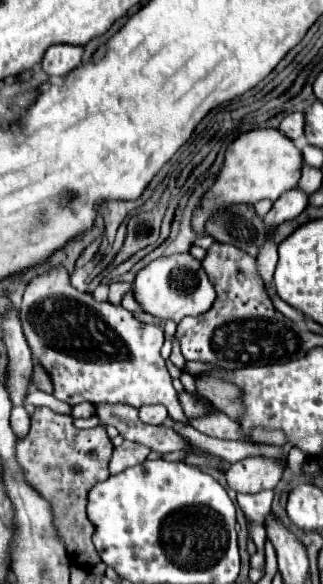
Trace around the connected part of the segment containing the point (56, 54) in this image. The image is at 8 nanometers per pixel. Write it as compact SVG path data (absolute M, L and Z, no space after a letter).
M54 44L46 50L42 60L42 70L48 76L66 76L82 60L82 48L72 44Z

